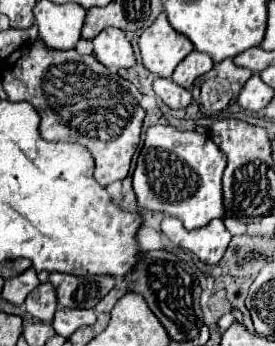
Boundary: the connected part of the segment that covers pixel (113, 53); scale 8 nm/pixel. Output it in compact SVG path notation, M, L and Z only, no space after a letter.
M105 28L97 38L93 38L93 44L95 44L95 52L93 54L107 68L121 70L121 68L133 68L135 66L133 46L127 40L123 30Z

